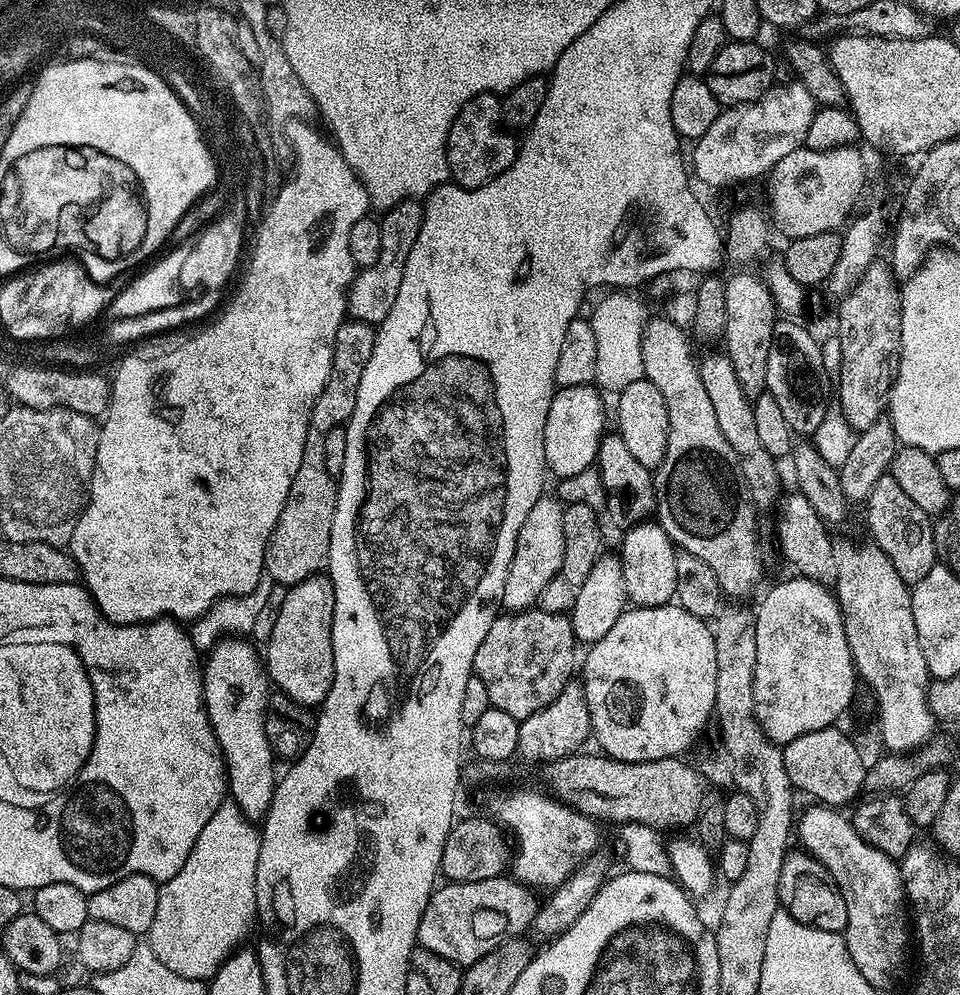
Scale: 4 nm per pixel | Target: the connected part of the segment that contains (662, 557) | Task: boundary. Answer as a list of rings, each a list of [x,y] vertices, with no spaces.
[[[659,523],[635,524],[623,533],[618,555],[622,562],[622,578],[626,582],[626,594],[637,608],[657,608],[673,603],[678,582],[678,569],[674,567],[677,547],[662,530]]]

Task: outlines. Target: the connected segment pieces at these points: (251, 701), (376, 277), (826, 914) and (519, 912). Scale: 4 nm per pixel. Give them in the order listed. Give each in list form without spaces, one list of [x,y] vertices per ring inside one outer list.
[[[221,638],[216,641],[202,664],[204,677],[204,709],[208,711],[208,720],[212,723],[214,734],[220,743],[220,752],[228,773],[227,791],[238,807],[256,822],[267,812],[272,796],[276,792],[278,772],[272,769],[274,753],[264,729],[265,708],[270,695],[270,681],[265,661],[247,644],[244,638]]]
[[[419,199],[395,204],[379,217],[380,226],[384,230],[382,254],[374,266],[361,268],[353,275],[352,284],[348,287],[346,307],[351,319],[378,326],[386,314],[390,314],[390,306],[394,306],[394,298],[398,295],[398,286],[402,286],[402,270],[406,266],[406,258],[410,258],[410,250],[414,250],[414,242],[418,242],[418,230],[422,230],[423,217],[424,205]]]
[[[807,850],[789,851],[782,862],[782,874],[778,878],[778,894],[783,911],[791,914],[799,924],[811,924],[827,932],[843,933],[848,915],[846,902],[842,898],[828,867],[817,856]]]
[[[502,875],[486,878],[482,882],[448,882],[443,885],[445,888],[437,887],[428,899],[426,910],[422,910],[416,935],[419,947],[430,950],[457,966],[467,966],[485,956],[494,947],[494,942],[523,937],[531,929],[532,919],[536,917],[538,899],[536,900],[535,894],[532,893],[535,891],[529,885],[516,878],[508,879],[507,875]]]

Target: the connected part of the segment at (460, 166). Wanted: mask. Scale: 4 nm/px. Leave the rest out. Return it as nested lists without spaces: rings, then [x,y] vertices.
[[[483,92],[458,110],[448,135],[448,175],[461,188],[469,190],[490,182],[514,162],[518,140],[509,134],[502,122],[501,97],[495,92]]]

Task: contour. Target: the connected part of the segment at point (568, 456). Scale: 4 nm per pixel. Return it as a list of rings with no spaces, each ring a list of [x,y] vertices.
[[[592,384],[557,387],[553,392],[544,427],[544,463],[553,477],[578,474],[596,464],[600,438],[606,432],[603,398],[601,389]]]

